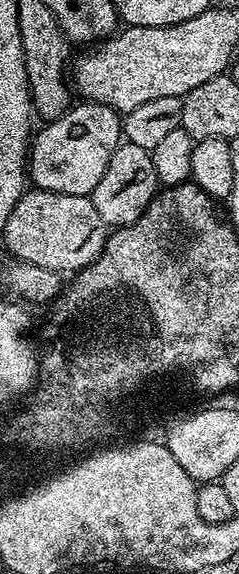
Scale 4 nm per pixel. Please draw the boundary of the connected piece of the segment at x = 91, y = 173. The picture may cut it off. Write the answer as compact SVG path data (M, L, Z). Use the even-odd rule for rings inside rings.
M75 102L59 119L49 120L43 126L46 128L33 136L28 152L29 182L40 191L93 196L100 177L104 177L104 169L108 169L108 161L112 161L112 153L116 153L119 143L123 142L122 120L119 112L103 103Z

